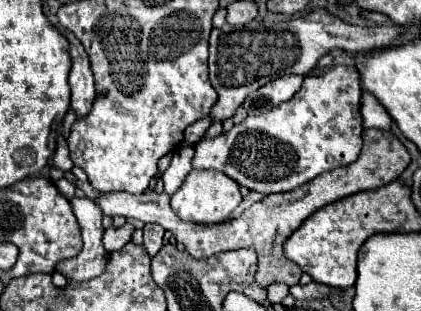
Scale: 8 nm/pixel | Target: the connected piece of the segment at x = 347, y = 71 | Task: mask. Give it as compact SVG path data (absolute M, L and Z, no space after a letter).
M336 65L322 75L306 75L302 89L286 103L280 103L276 109L270 109L264 115L248 115L244 121L234 125L228 133L222 133L212 139L202 139L196 143L196 155L192 159L194 169L216 169L236 179L240 185L250 191L264 195L292 191L324 171L350 165L358 159L362 149L362 115L360 115L360 97L362 83L356 67Z

